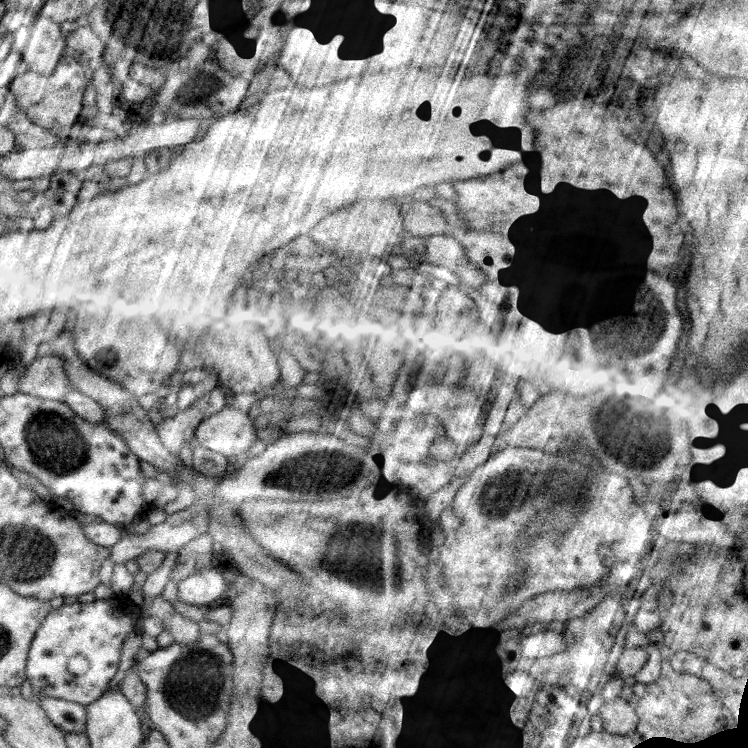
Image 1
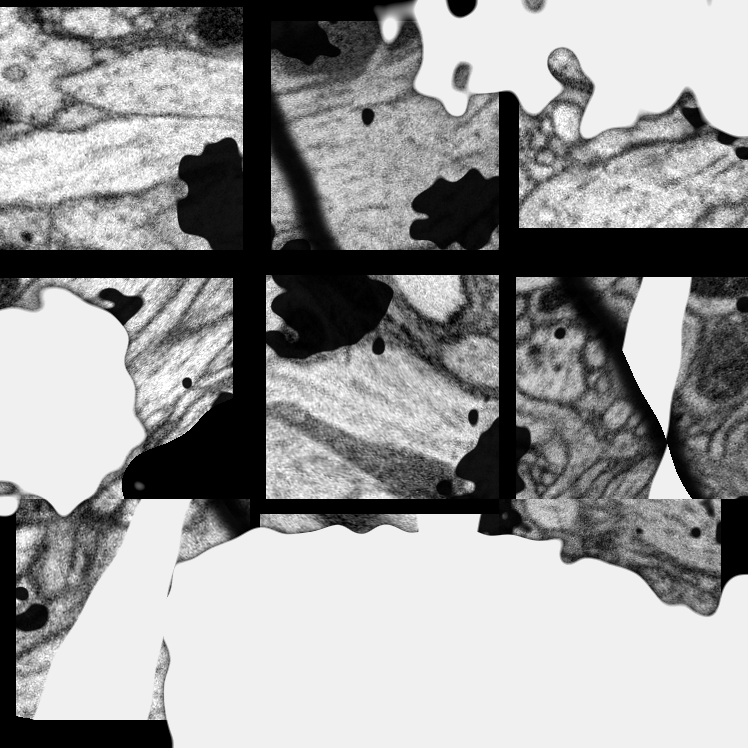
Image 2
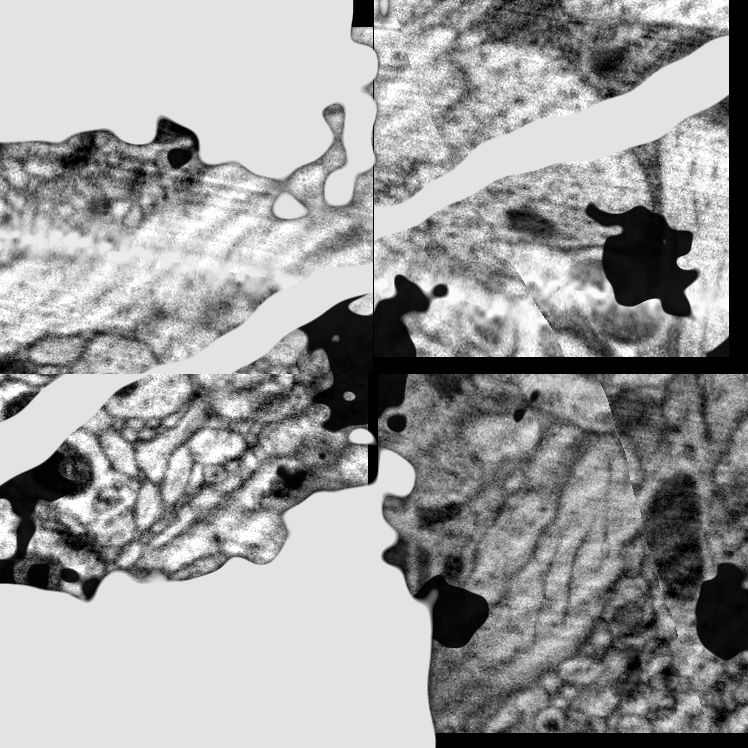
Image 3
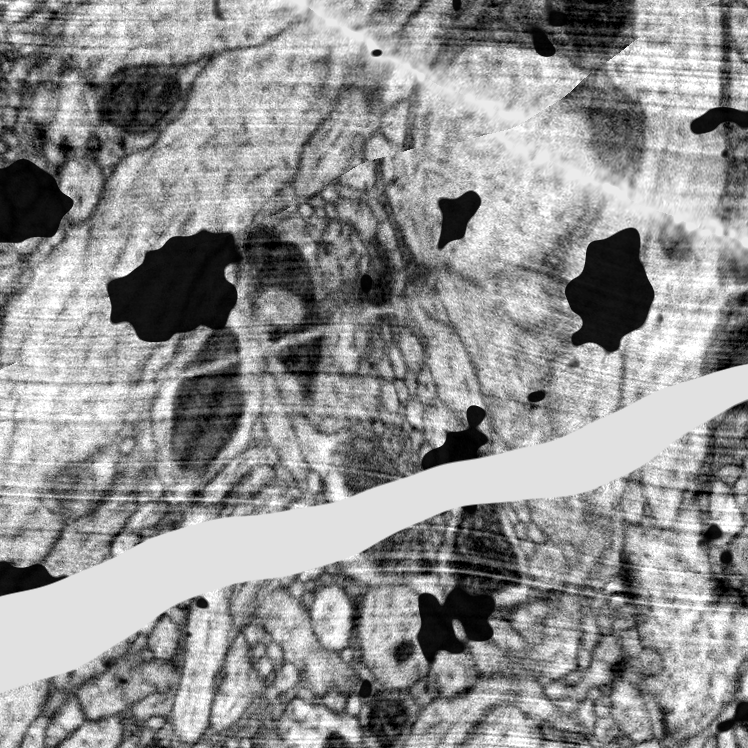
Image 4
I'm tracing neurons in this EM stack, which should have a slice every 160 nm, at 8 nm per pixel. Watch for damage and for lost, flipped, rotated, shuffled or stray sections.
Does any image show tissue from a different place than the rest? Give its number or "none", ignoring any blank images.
none

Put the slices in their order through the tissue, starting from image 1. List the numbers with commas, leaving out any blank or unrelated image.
1, 3, 4, 2

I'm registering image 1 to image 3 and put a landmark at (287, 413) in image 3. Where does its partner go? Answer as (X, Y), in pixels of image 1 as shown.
(282, 402)

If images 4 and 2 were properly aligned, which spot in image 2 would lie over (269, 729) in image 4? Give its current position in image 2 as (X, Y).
(565, 439)

